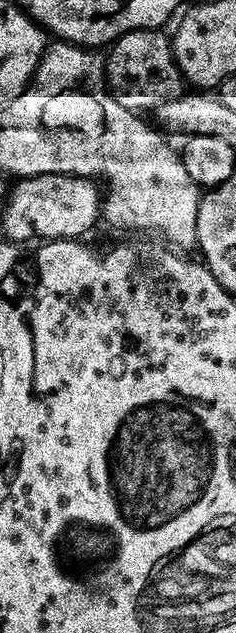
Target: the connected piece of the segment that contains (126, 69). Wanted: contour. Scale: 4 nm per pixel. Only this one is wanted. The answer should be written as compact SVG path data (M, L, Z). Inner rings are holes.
M131 30L121 35L116 42L112 42L105 54L105 86L111 97L117 100L127 110L136 112L153 112L161 104L169 104L169 100L177 100L185 93L185 79L181 68L175 59L171 47L171 38L158 30Z

